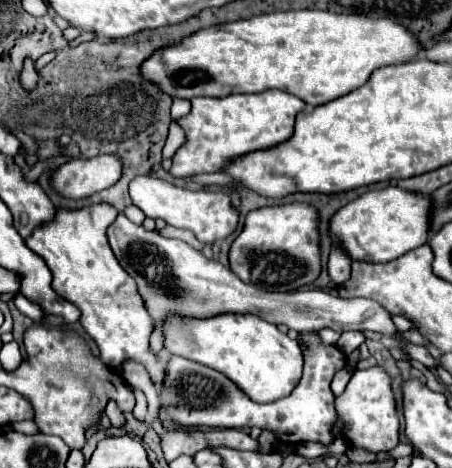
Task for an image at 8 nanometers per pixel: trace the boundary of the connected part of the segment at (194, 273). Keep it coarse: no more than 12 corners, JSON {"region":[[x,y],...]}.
{"region":[[108,227],[154,325],[254,313],[294,331],[398,335],[380,303],[268,293],[178,239]]}

